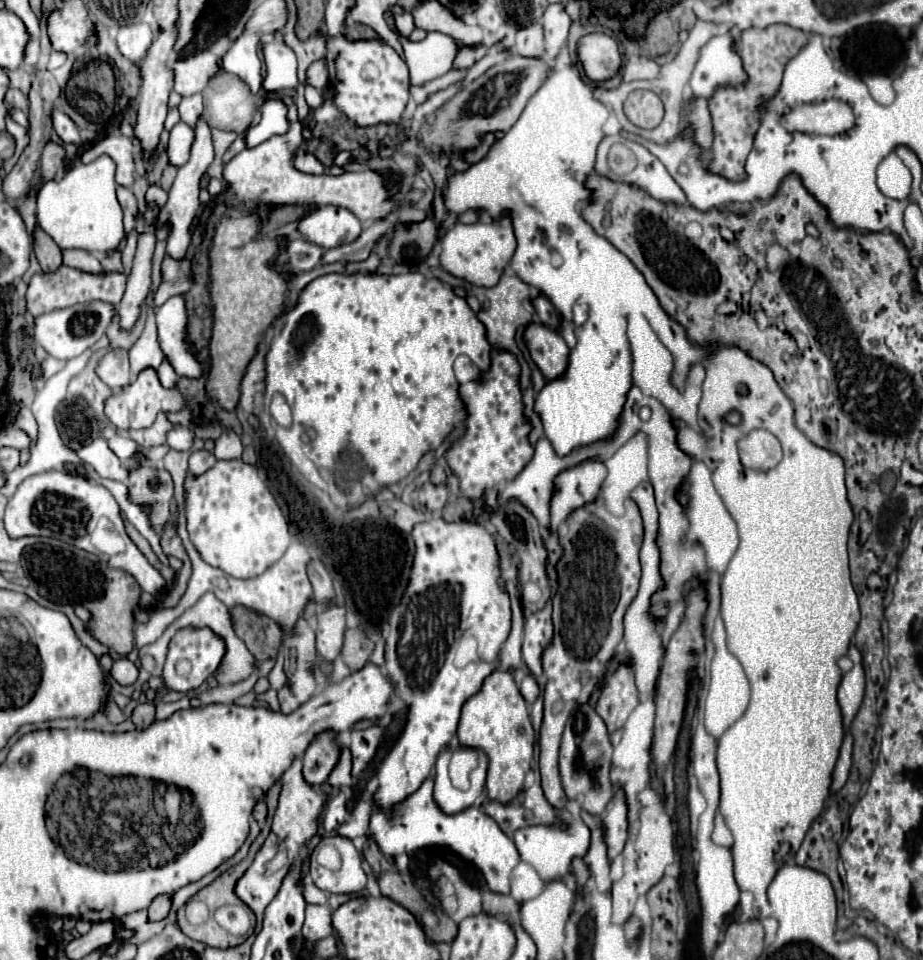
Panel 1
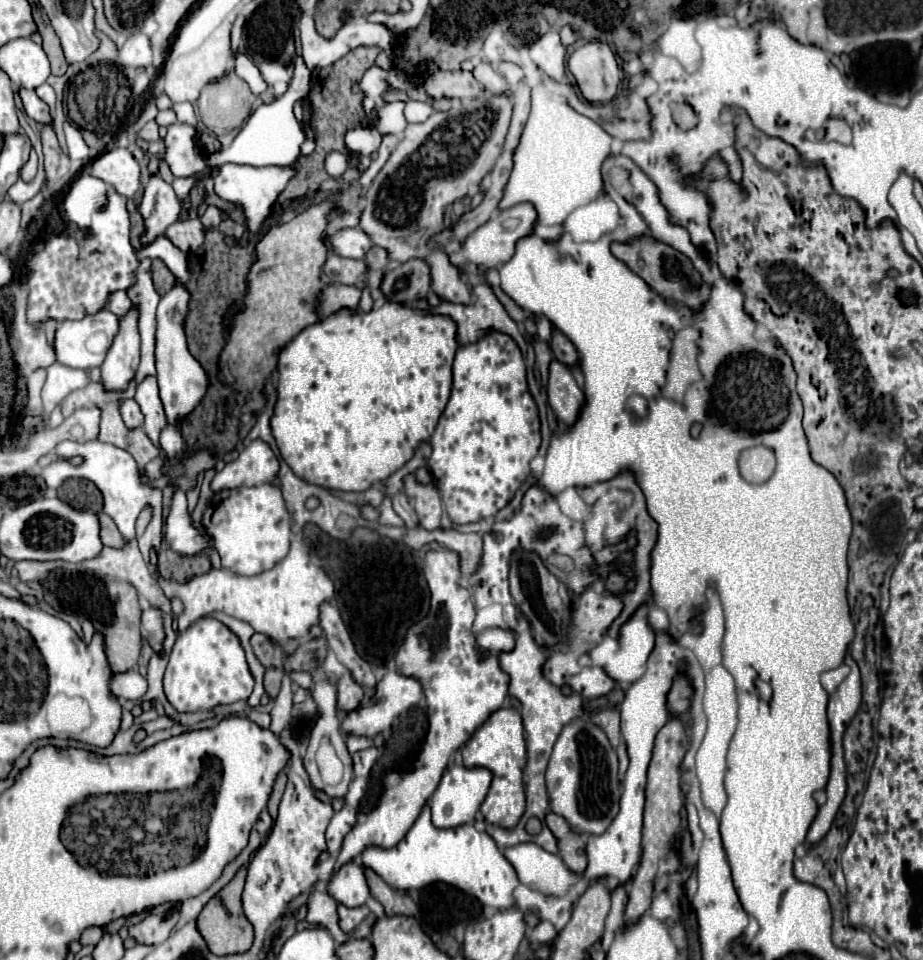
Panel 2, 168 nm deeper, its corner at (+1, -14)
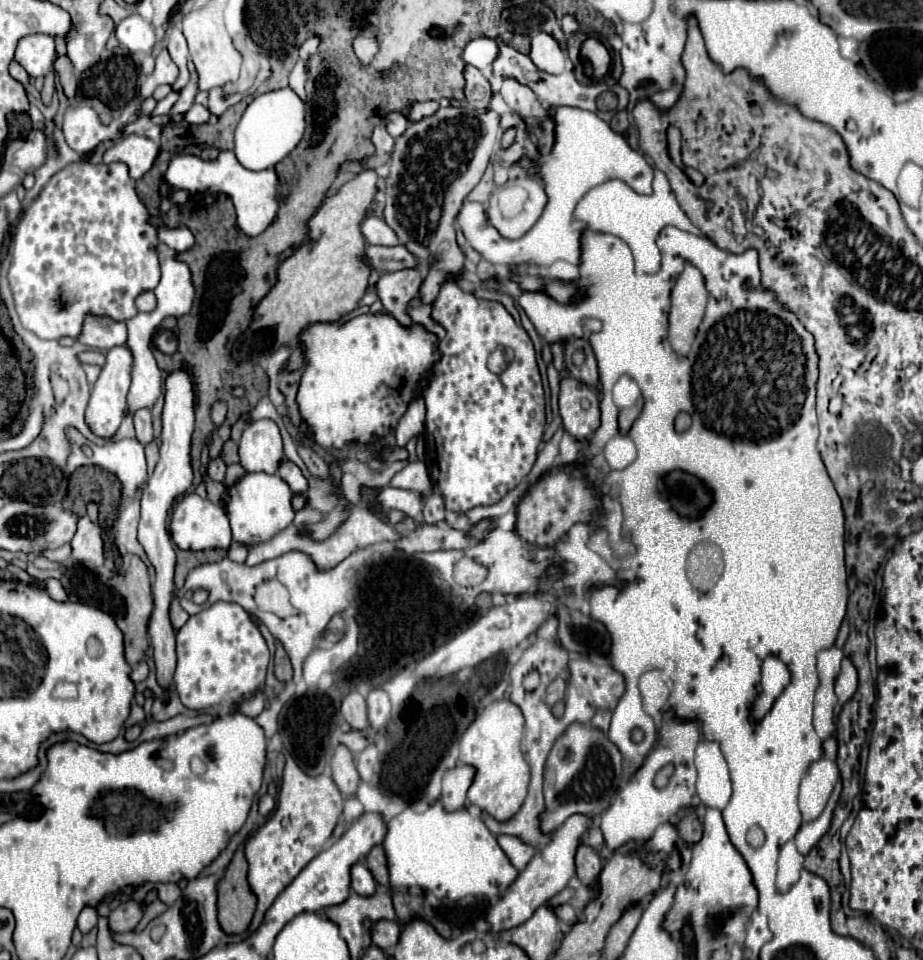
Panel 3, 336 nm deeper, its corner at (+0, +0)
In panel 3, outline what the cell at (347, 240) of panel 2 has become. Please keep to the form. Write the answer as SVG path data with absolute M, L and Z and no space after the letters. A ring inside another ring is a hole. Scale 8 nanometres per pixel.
M367 216L367 220L361 226L361 232L369 244L379 244L379 246L397 246L399 244L395 230L379 216Z

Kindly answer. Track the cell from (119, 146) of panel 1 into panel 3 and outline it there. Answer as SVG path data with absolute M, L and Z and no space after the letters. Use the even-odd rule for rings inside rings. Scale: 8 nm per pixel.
M129 134L127 138L113 144L103 154L103 162L105 164L123 162L123 164L129 166L131 178L139 180L141 176L145 176L151 170L157 156L159 156L159 144L157 142L149 140L147 136Z

